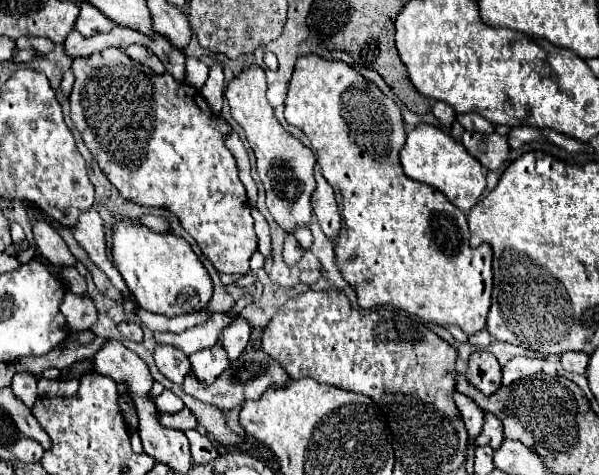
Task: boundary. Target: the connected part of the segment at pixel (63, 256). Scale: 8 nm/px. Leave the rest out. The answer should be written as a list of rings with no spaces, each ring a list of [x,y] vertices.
[[[37,221],[33,225],[33,237],[35,237],[37,251],[49,263],[53,263],[53,265],[75,265],[75,257],[71,255],[65,241],[61,239],[61,235],[51,225],[47,225],[45,221]]]

